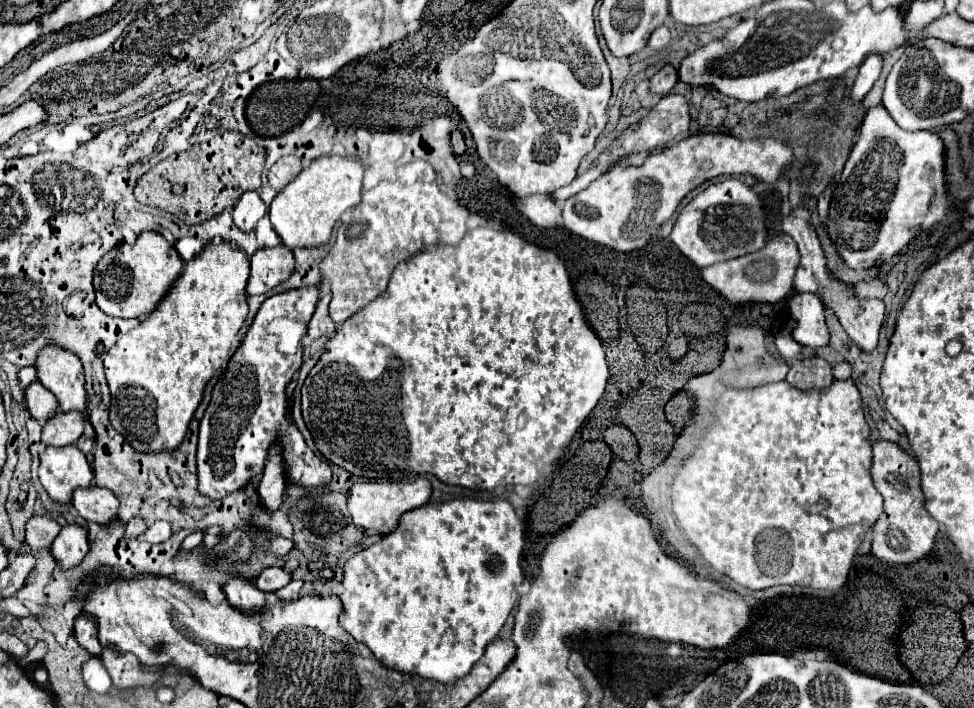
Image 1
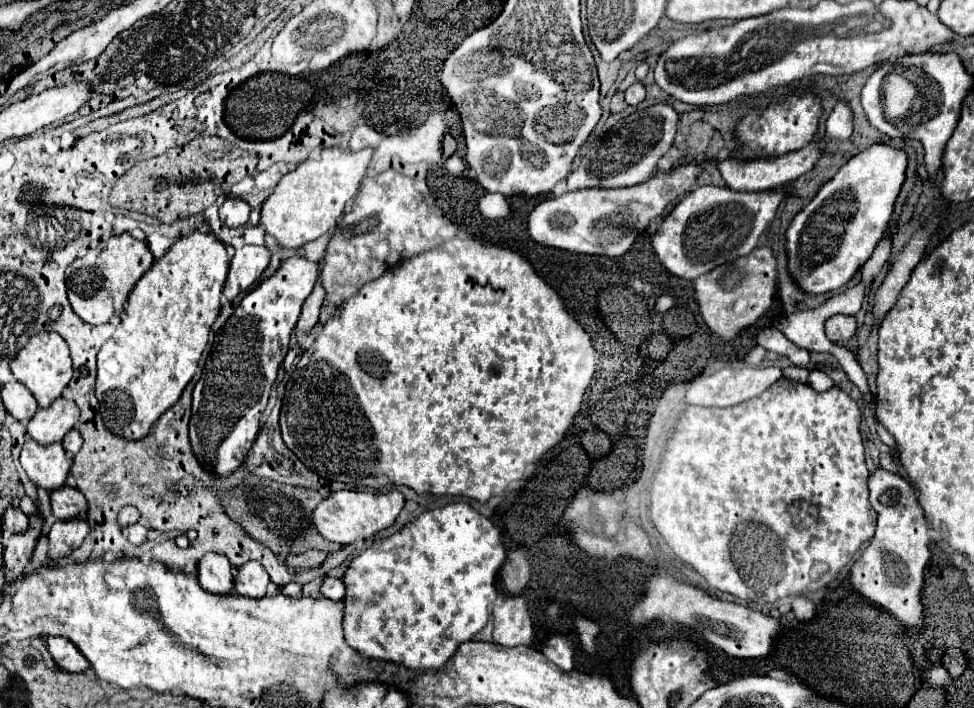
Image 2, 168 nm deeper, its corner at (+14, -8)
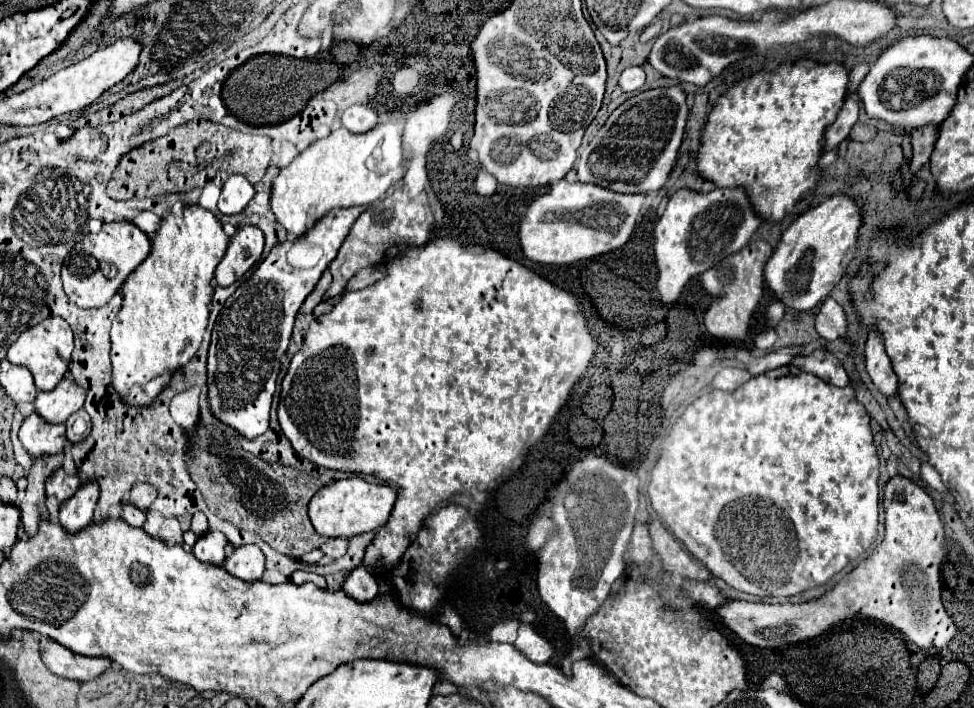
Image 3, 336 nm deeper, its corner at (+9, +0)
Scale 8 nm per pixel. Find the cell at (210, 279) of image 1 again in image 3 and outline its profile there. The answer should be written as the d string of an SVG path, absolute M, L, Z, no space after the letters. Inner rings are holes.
M187 206L183 216L169 214L161 220L157 234L151 240L151 254L121 286L123 308L111 326L111 366L113 388L129 406L147 408L169 386L173 374L185 366L199 350L207 320L209 304L213 300L213 280L219 262L229 246L229 236L223 232L219 220L201 206Z

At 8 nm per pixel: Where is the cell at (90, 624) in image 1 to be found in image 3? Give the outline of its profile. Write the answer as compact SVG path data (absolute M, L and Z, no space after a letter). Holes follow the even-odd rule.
M41 638L41 656L51 672L77 682L93 680L111 666L111 660L79 656L53 638Z

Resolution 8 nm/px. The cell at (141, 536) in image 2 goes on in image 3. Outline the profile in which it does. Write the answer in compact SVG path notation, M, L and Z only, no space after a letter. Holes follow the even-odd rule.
M125 502L125 504L123 504L123 520L125 520L129 526L141 528L141 526L145 524L145 512Z

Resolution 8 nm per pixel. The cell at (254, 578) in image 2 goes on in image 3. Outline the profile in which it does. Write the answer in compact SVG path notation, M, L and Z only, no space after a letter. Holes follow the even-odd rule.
M255 544L235 548L225 560L225 570L243 582L257 582L265 572L265 554Z

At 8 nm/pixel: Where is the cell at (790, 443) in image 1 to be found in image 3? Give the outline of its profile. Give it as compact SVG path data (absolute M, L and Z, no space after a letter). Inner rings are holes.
M787 364L765 374L755 376L749 384L743 384L739 392L707 392L699 396L673 424L671 434L661 446L661 456L651 472L649 482L649 500L653 510L665 524L671 528L673 536L685 544L685 548L701 560L709 572L717 578L723 578L735 590L753 594L753 596L793 596L807 588L821 586L837 572L841 572L851 560L859 558L877 538L879 524L879 458L873 446L873 434L869 426L869 414L861 402L851 394L851 388L837 388L821 378L803 372L801 368Z

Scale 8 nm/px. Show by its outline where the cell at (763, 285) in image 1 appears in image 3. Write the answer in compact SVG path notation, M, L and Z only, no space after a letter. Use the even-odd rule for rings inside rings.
M757 240L701 274L701 284L713 298L705 314L705 326L713 336L729 340L741 340L747 336L751 316L757 304L763 300L763 288L765 288L763 268L771 258L771 254L773 254L771 244L765 240Z

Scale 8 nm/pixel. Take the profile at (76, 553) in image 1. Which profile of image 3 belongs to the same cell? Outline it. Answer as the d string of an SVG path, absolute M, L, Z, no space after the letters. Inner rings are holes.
M95 482L81 486L79 492L75 492L75 496L71 496L61 506L59 524L71 534L87 528L93 520L93 510L95 510L97 498L99 498L99 486L95 486Z

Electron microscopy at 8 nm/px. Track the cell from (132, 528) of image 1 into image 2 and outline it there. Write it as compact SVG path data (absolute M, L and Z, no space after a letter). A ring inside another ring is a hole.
M126 506L126 508L122 508L122 512L118 514L118 524L120 524L122 528L126 528L126 526L130 526L130 524L136 524L138 518L140 518L138 508L134 508L134 506Z

